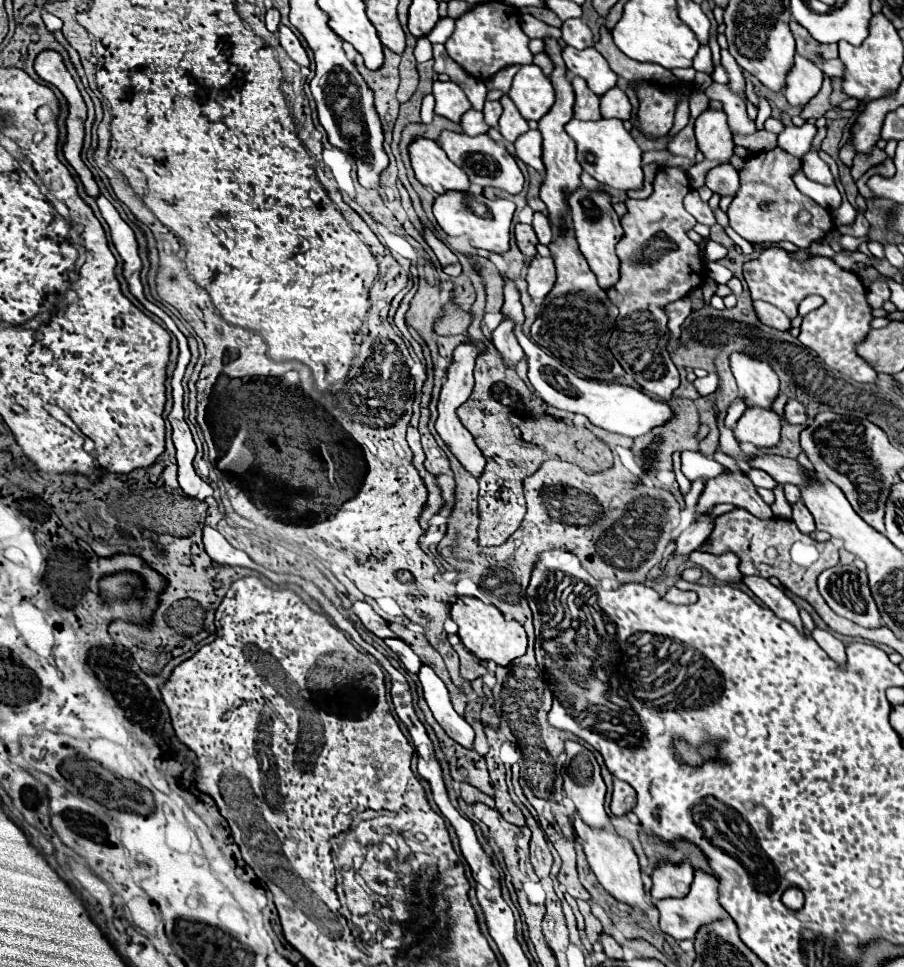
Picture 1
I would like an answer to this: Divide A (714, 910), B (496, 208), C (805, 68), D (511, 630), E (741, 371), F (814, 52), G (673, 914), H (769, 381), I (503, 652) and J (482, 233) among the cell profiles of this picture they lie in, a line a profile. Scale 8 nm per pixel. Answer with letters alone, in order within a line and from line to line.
A G
B J
C
D I
E H
F

